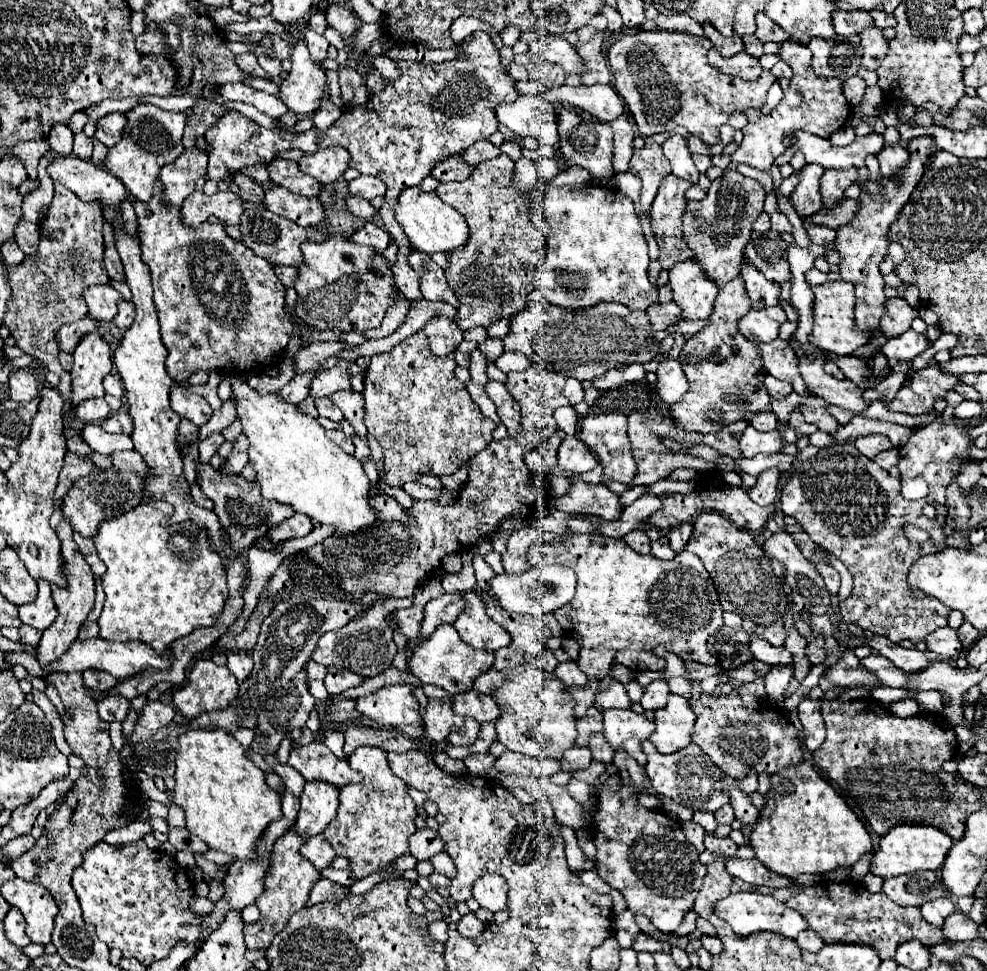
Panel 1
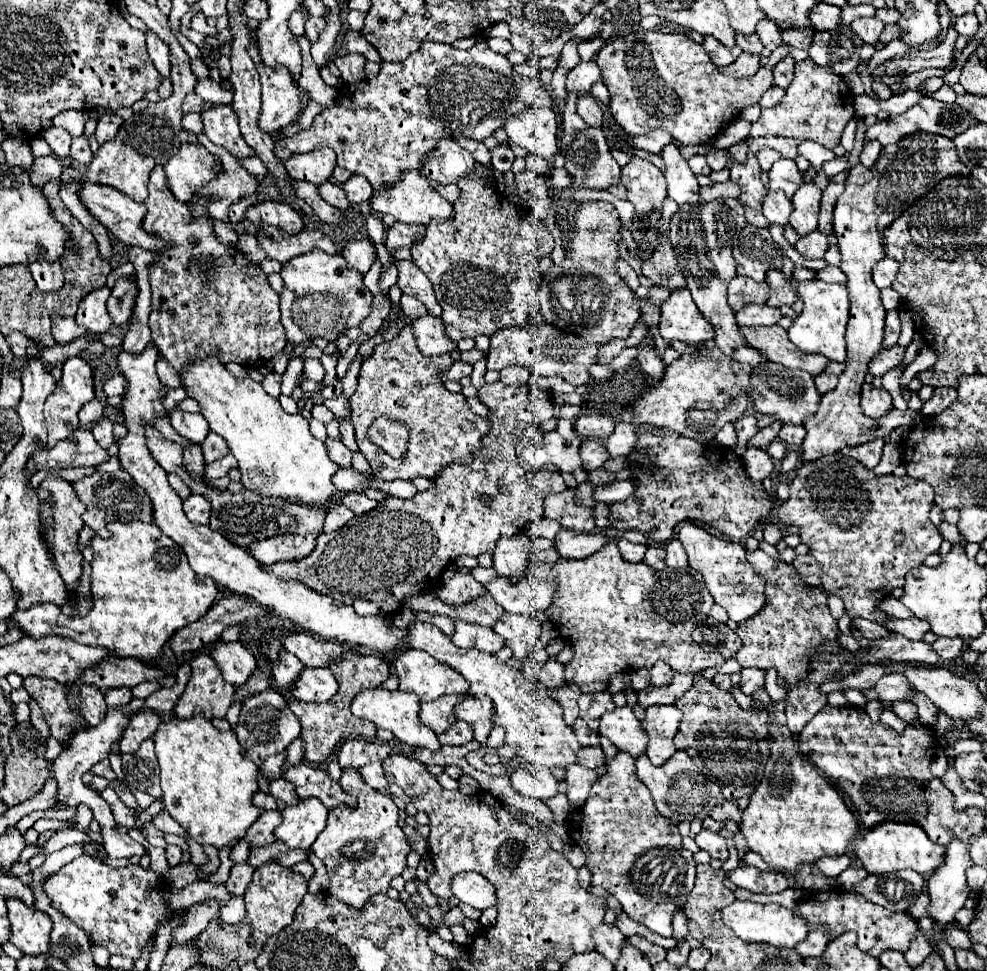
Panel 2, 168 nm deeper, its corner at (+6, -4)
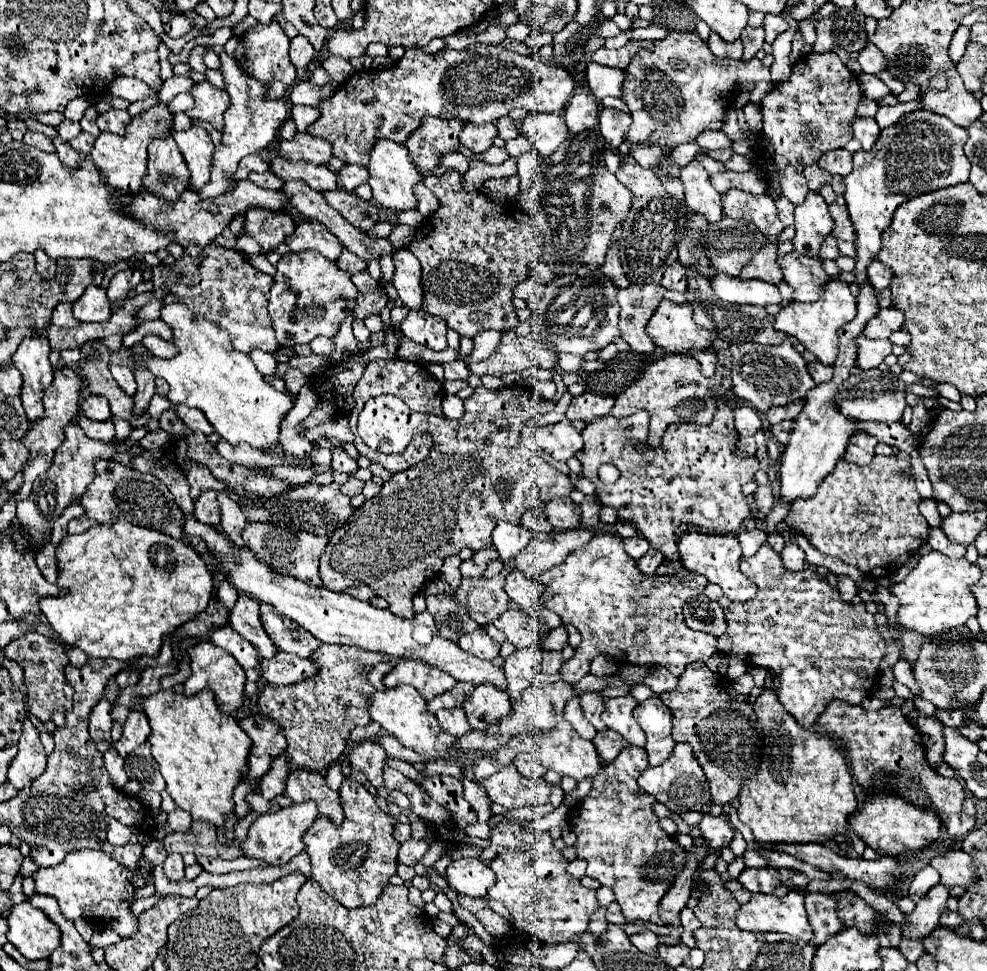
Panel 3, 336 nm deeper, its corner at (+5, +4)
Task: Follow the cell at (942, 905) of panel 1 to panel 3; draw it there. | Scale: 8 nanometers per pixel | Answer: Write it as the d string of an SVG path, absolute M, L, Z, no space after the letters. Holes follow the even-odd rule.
M925 866L923 870L919 870L909 886L909 898L913 902L919 902L935 884L939 884L939 872L931 866Z

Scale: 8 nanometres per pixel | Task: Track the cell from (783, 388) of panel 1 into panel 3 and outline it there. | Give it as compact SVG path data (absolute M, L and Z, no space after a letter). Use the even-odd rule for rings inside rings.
M741 342L731 346L733 354L733 392L747 400L755 410L767 412L771 406L785 406L789 402L801 400L811 388L815 388L813 378L807 372L807 362L795 348L785 342L783 346L759 346L751 342Z

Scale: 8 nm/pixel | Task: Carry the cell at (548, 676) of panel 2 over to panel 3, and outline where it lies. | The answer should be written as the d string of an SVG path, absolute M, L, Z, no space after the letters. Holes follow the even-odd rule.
M543 652L543 664L541 664L543 674L557 674L561 664L563 664L561 652Z

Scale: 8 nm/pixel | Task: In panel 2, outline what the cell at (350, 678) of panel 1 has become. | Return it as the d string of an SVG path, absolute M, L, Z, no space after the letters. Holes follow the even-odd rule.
M306 668L294 690L290 692L294 698L304 702L328 702L338 692L338 682L330 668Z

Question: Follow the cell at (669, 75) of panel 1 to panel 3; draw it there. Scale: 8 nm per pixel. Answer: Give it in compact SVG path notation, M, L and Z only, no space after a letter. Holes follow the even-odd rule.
M671 32L667 38L657 40L655 50L639 50L635 60L625 70L623 100L631 110L633 124L625 134L625 142L659 146L665 150L655 172L661 180L677 178L679 168L665 168L669 152L679 144L693 142L705 130L721 130L723 110L727 110L731 96L736 96L744 86L771 82L771 72L757 58L749 62L715 58L707 42L697 32ZM665 168L665 170L657 170Z

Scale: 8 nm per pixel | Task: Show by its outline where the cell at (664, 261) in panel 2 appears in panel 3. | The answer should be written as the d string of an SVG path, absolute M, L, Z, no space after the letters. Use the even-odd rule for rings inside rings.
M673 262L661 280L661 286L667 290L677 290L677 292L685 292L687 286L687 276L685 276L685 268L679 262Z

